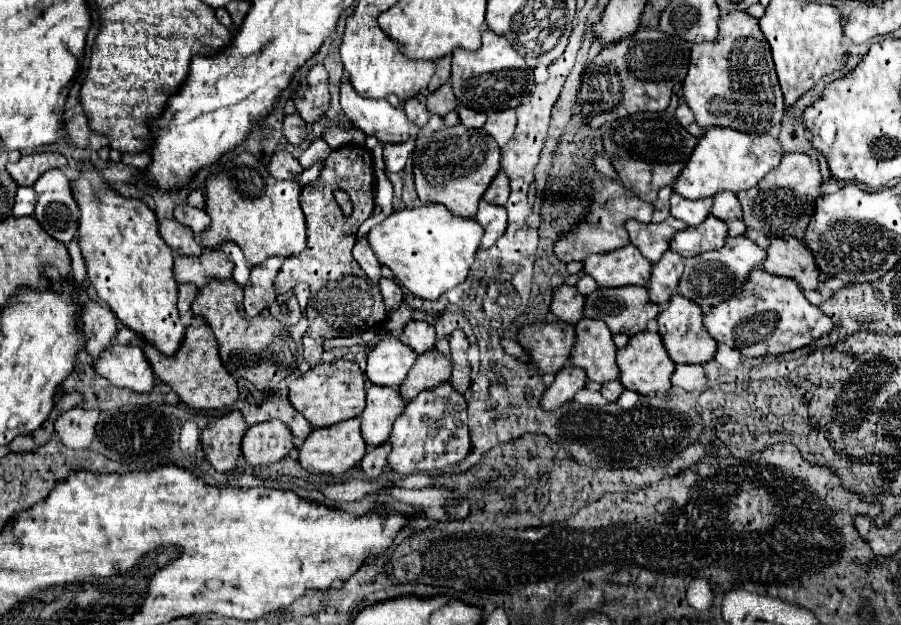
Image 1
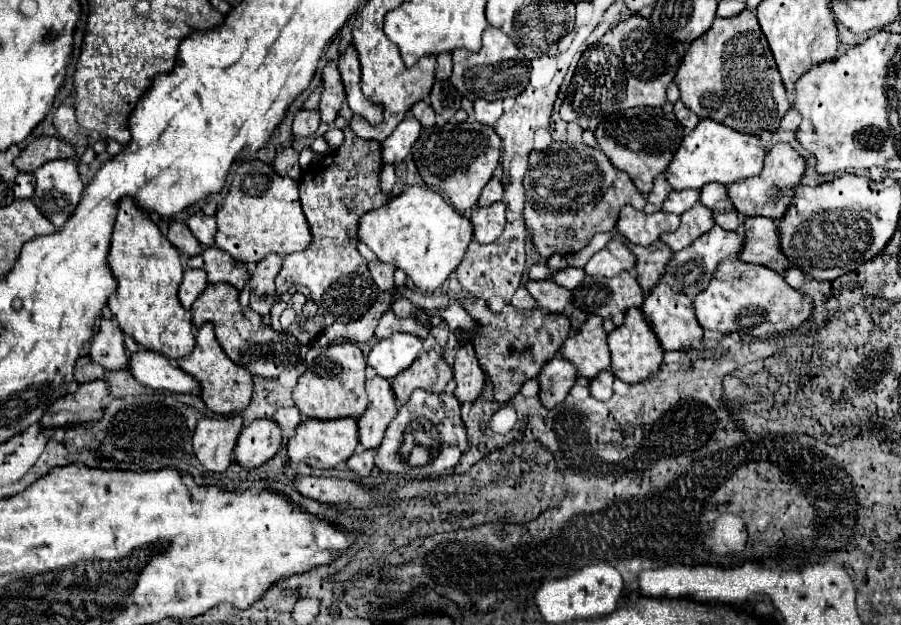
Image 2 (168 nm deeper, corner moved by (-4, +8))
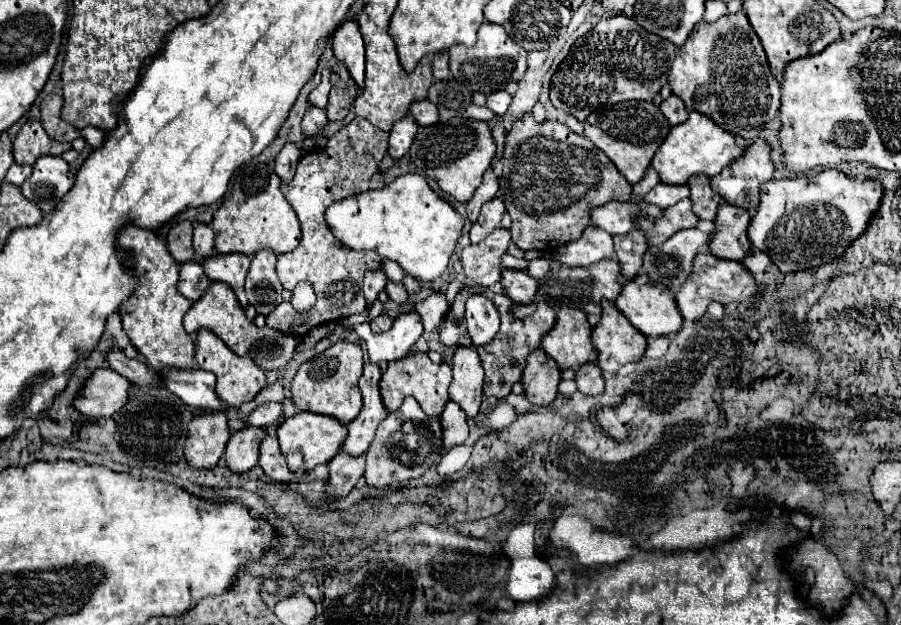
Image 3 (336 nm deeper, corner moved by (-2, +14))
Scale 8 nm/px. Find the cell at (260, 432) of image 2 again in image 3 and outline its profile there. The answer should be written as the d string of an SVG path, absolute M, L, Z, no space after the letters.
M247 426L239 432L235 432L225 448L225 464L231 468L231 472L247 472L253 466L257 466L259 460L259 444L265 438L265 432L261 428Z

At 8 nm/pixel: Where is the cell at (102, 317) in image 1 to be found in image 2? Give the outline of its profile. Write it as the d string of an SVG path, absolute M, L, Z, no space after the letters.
M101 318L101 326L93 338L89 356L93 362L101 364L107 370L125 370L127 368L129 356L125 352L125 344L123 344L123 332L115 324L115 320Z

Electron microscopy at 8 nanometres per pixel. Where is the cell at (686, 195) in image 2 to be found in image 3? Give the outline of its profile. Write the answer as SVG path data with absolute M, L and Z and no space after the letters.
M659 182L659 186L655 186L655 190L651 190L647 194L645 202L655 204L659 208L669 208L683 198L689 198L689 188L685 184L683 186L669 186L669 184Z

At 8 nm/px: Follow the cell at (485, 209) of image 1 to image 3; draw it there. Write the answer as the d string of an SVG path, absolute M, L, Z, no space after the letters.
M493 198L491 202L483 204L481 214L479 214L477 222L473 224L473 228L471 228L471 232L469 232L471 242L477 244L477 242L485 240L495 228L499 228L499 226L501 226L503 212L505 212L505 206L503 206L501 198Z

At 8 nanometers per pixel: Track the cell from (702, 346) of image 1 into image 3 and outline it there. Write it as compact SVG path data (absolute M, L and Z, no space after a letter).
M637 274L631 282L623 284L623 290L619 292L619 298L615 300L615 306L645 336L661 336L661 334L673 336L683 324L683 316L677 310L673 292L667 290L667 288L659 288L659 286L651 284L645 274Z

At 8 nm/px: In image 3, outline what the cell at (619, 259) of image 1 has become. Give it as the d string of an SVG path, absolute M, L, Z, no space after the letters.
M587 226L575 242L565 242L553 254L565 266L589 266L603 258L613 258L615 246L611 234L603 232L603 228Z

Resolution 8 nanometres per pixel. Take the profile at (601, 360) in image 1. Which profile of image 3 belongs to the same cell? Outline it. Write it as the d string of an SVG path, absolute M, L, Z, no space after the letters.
M559 308L555 326L543 336L541 346L561 370L577 370L579 366L597 360L595 346L591 342L591 326L585 318L585 312L579 308Z

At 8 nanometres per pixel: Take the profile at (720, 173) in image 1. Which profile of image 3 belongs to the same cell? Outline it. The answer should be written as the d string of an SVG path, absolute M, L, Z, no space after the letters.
M689 112L689 118L683 124L671 128L671 134L655 152L651 168L657 170L663 184L685 184L693 174L705 174L709 178L719 174L741 154L743 150L735 144L735 138L729 132L715 126L715 122L711 122L705 114Z

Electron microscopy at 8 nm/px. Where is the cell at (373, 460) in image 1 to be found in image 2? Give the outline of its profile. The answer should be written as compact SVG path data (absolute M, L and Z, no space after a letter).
M361 450L361 452L355 452L349 460L347 460L347 466L357 472L359 476L369 476L369 472L373 470L375 466L375 456L377 456L377 450Z

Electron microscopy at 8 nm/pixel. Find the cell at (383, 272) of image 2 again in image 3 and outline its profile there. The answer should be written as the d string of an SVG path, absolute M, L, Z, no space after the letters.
M377 270L377 272L367 272L365 278L363 278L363 294L365 294L365 300L367 302L373 302L377 298L377 294L385 288L387 284L387 276L383 270Z

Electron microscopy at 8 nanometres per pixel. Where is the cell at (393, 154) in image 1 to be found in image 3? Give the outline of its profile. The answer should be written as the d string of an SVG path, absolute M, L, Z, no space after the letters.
M407 114L403 120L395 122L395 126L391 130L391 138L389 138L389 156L395 160L403 158L409 152L415 134L417 134L417 122L415 122L415 118L411 118L411 114Z

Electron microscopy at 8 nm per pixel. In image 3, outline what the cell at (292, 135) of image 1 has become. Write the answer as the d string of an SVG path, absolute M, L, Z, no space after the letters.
M311 106L311 108L305 112L305 118L303 118L303 122L301 122L301 130L303 130L305 136L317 138L317 136L321 136L321 132L327 128L327 124L329 124L329 120L327 120L325 110Z

